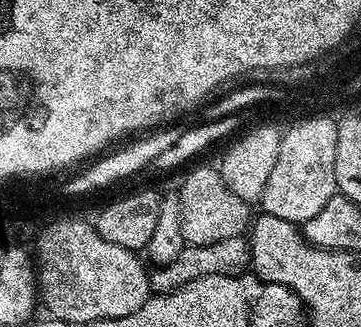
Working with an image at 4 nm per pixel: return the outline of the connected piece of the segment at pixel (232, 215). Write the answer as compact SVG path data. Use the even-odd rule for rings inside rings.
M204 165L201 169L192 169L180 185L180 214L184 240L190 245L222 243L222 239L234 239L245 236L250 225L248 217L249 202L238 199L230 187L220 177L219 168Z

